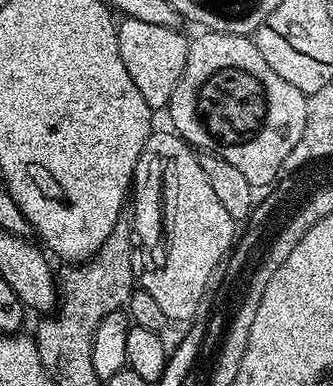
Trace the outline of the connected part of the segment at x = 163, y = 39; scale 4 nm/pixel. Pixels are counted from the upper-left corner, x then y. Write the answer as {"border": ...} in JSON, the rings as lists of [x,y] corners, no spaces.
{"border":[[[125,18],[118,25],[117,39],[119,40],[119,56],[123,56],[123,68],[127,68],[127,76],[131,76],[131,80],[135,80],[135,88],[139,88],[139,93],[143,95],[143,100],[147,100],[150,110],[164,111],[168,107],[169,97],[175,92],[175,88],[183,76],[183,68],[187,64],[187,52],[189,51],[187,38],[184,38],[173,26],[147,24],[143,20]]]}

